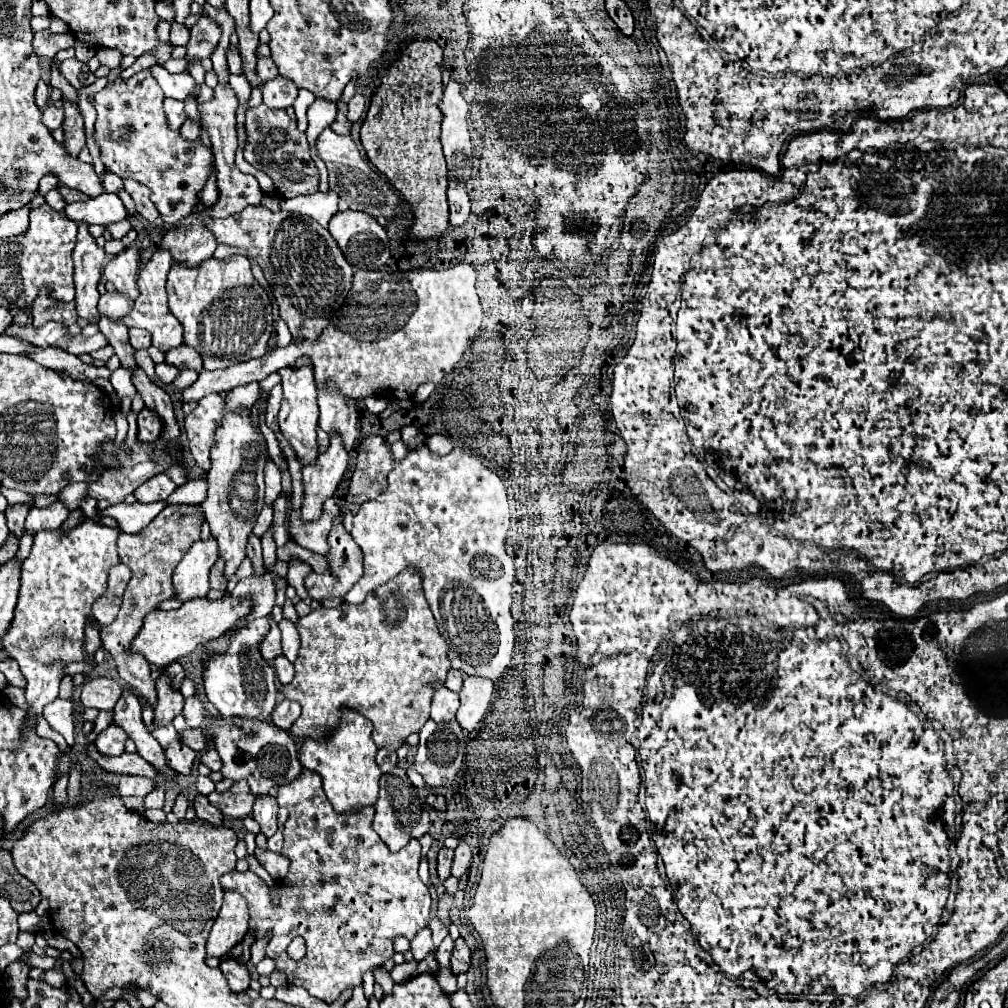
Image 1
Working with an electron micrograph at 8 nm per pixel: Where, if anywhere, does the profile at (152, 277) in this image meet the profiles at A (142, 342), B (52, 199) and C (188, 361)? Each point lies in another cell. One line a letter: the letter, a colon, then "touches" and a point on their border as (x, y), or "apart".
A: touches (145, 330)
B: apart
C: touches (173, 348)

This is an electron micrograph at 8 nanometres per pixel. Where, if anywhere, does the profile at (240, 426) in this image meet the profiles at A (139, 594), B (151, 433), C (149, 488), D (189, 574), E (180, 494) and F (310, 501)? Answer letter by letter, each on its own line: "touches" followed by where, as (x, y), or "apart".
A: touches (202, 512)
B: apart
C: apart
D: touches (217, 545)
E: touches (206, 491)
F: apart

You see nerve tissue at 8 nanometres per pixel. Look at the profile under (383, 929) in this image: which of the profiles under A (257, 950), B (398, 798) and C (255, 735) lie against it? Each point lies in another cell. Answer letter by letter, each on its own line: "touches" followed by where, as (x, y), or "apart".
A: touches (267, 943)
B: touches (381, 838)
C: touches (289, 781)

